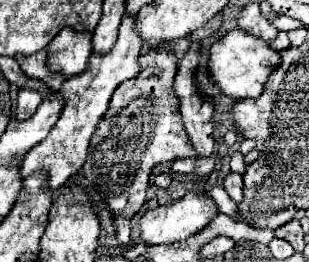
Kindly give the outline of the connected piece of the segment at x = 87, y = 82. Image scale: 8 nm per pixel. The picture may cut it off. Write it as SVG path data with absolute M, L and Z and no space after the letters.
M126 17L112 51L104 53L104 57L96 57L96 53L92 53L90 61L88 61L88 69L84 73L64 81L62 89L58 91L64 97L64 109L60 111L60 117L58 117L56 125L52 127L52 131L48 133L48 137L44 141L40 141L28 153L28 157L22 161L22 167L20 167L22 177L28 177L36 171L46 171L48 187L56 189L56 187L64 185L70 175L76 175L80 171L80 167L84 165L84 159L86 159L86 149L88 149L90 137L96 129L98 119L106 113L108 101L110 101L114 89L122 81L132 79L140 73L140 65L138 65L140 49L142 49L142 45L140 45L140 37L134 33L134 19Z

